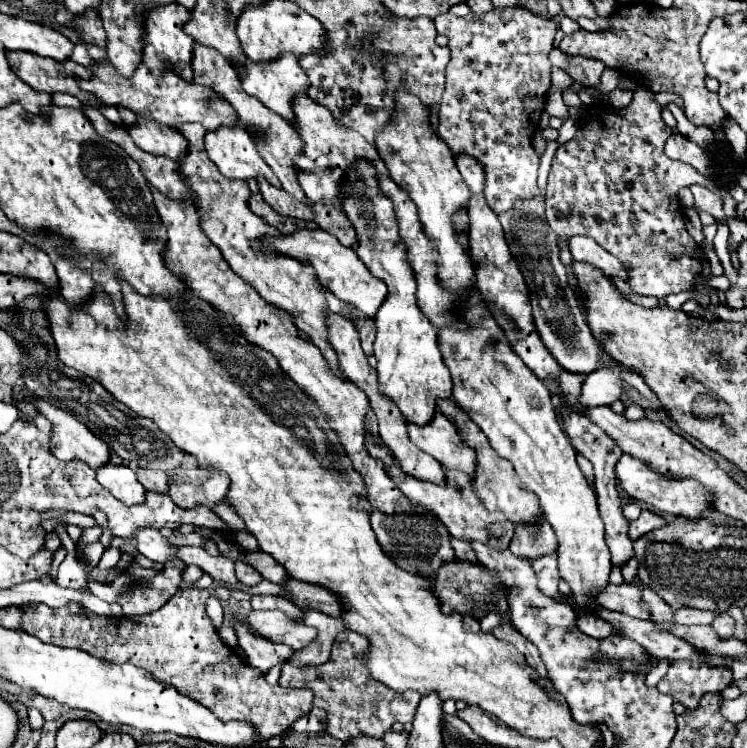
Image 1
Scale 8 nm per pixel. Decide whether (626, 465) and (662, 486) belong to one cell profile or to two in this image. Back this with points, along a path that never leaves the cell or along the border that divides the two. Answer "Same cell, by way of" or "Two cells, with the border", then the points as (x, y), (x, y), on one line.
Same cell, by way of (643, 485)

